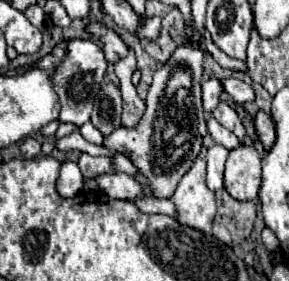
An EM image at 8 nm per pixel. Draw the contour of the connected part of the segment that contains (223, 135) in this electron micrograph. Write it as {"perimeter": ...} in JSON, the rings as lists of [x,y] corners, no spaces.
{"perimeter":[[[214,117],[208,119],[208,131],[210,131],[212,139],[214,139],[218,145],[226,147],[226,149],[234,149],[234,147],[240,145],[240,141],[236,139],[236,135],[234,135],[232,131],[228,131],[226,127],[222,127],[220,123],[216,123]]]}

